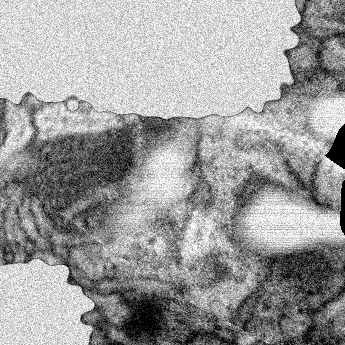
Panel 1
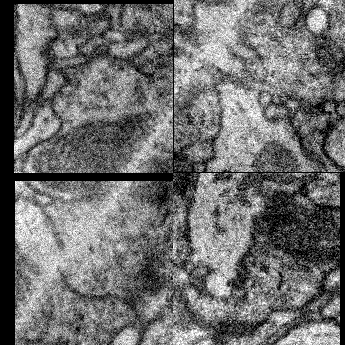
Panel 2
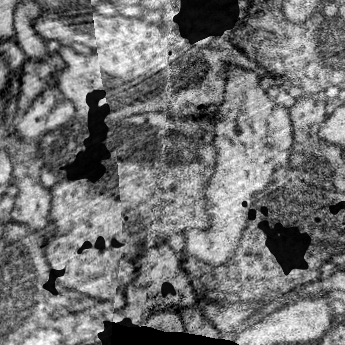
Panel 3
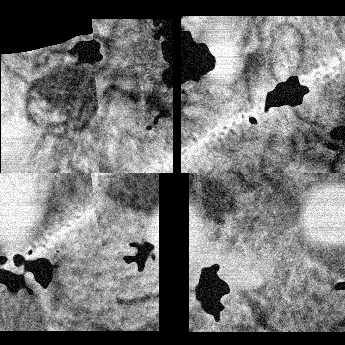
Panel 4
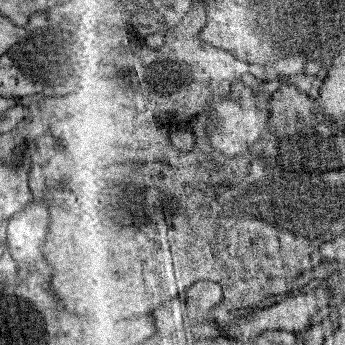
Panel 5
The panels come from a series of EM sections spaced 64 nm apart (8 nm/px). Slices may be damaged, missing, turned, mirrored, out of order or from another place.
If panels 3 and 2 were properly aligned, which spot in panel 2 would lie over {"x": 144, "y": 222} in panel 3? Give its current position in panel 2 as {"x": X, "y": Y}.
{"x": 162, "y": 271}

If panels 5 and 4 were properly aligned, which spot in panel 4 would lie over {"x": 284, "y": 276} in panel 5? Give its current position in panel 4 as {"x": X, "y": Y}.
{"x": 330, "y": 322}

